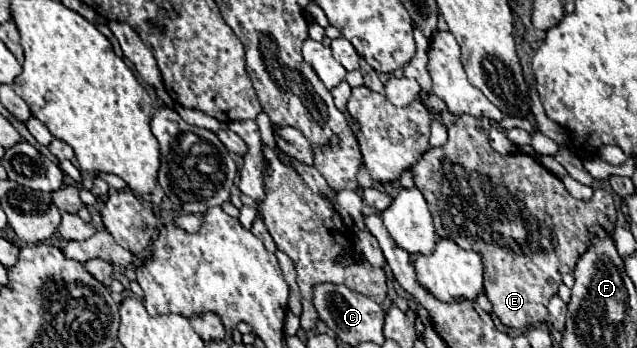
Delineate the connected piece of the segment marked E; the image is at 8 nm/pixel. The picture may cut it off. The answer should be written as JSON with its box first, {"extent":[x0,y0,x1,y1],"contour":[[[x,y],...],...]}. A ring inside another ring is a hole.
{"extent":[412,115,616,327],"contour":[[[456,115],[456,121],[454,125],[448,129],[448,143],[442,145],[442,147],[432,147],[428,149],[420,161],[416,161],[412,165],[412,175],[414,175],[414,185],[420,189],[420,193],[424,195],[424,199],[428,201],[428,207],[430,207],[430,213],[434,217],[434,227],[436,227],[436,233],[442,237],[442,239],[452,239],[456,245],[460,245],[462,249],[466,251],[476,251],[480,257],[482,257],[482,263],[484,263],[484,293],[486,297],[490,299],[490,303],[494,305],[494,313],[498,315],[498,319],[506,325],[506,327],[540,327],[546,323],[548,319],[548,301],[552,295],[558,293],[558,287],[560,287],[560,279],[564,273],[572,273],[574,267],[576,267],[576,261],[578,257],[586,251],[588,247],[588,241],[590,241],[590,233],[588,233],[588,227],[590,225],[602,225],[606,227],[608,231],[614,231],[614,223],[616,223],[616,207],[614,207],[614,199],[612,195],[606,191],[606,189],[594,189],[594,197],[590,201],[578,201],[574,199],[566,187],[562,185],[562,181],[552,175],[550,171],[546,171],[534,157],[526,155],[526,153],[514,153],[514,155],[500,155],[496,153],[492,147],[490,147],[490,139],[488,139],[488,133],[490,133],[490,119],[476,119],[476,117],[470,117],[470,115]]]}

